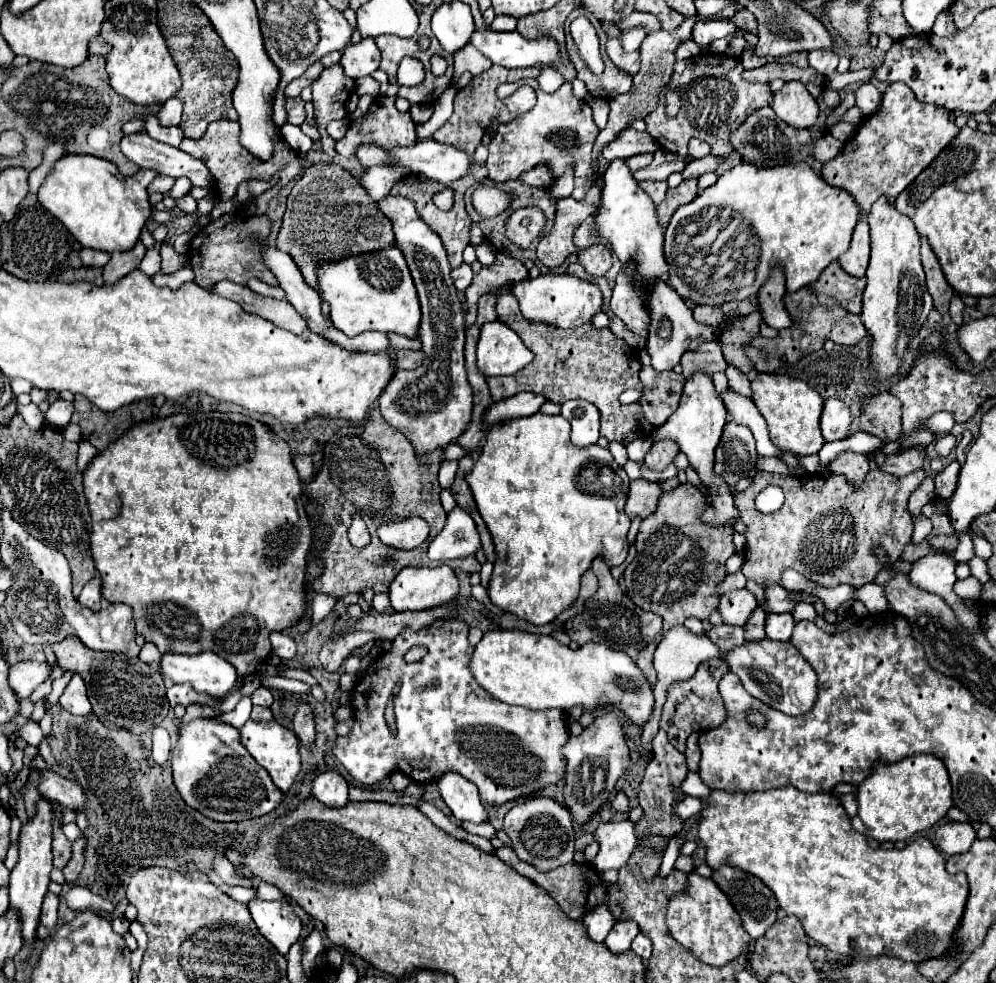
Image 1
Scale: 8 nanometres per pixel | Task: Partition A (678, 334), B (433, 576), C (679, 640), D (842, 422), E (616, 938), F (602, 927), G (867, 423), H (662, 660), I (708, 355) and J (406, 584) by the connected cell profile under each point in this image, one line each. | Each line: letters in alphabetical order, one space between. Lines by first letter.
A
B J
C H
D
E
F
G
I

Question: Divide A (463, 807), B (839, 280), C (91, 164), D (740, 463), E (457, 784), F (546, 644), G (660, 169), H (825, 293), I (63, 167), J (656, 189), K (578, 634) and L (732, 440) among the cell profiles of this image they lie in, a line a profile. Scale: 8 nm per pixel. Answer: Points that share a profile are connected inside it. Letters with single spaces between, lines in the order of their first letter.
A E
B H
C I
D L
F
G
J
K

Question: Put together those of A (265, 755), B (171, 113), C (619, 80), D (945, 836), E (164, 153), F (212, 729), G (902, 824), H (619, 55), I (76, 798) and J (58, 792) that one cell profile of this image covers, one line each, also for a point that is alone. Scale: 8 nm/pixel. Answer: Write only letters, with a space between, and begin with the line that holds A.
A
B
C
D
E
F
G
H
I J

